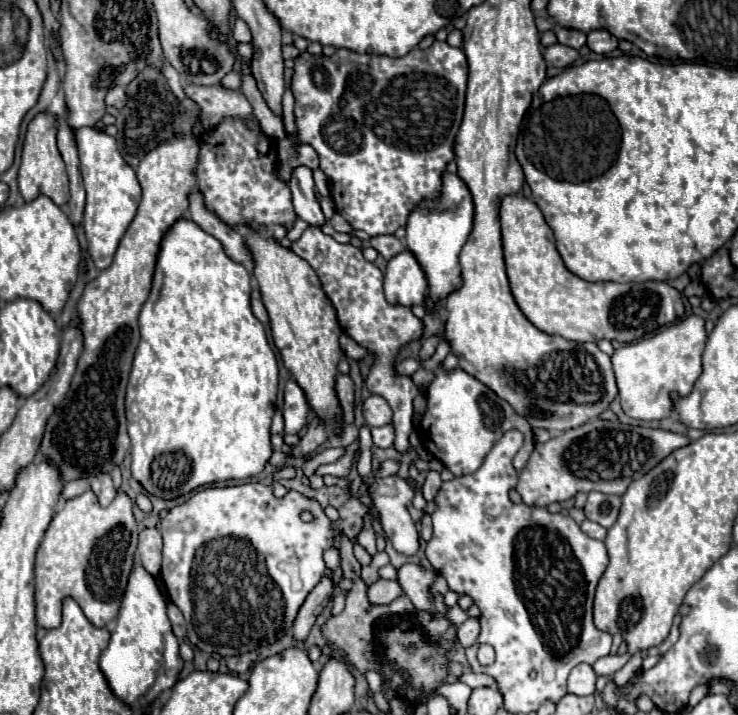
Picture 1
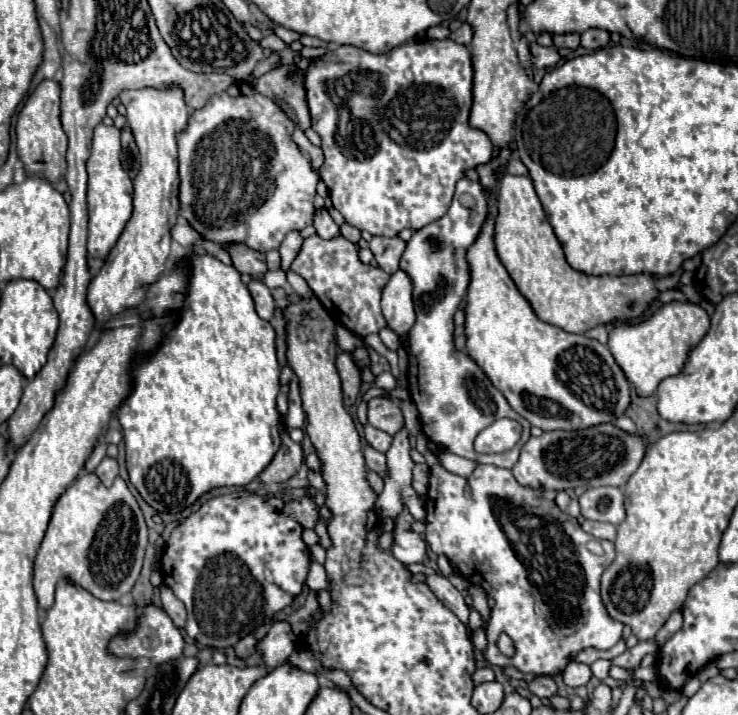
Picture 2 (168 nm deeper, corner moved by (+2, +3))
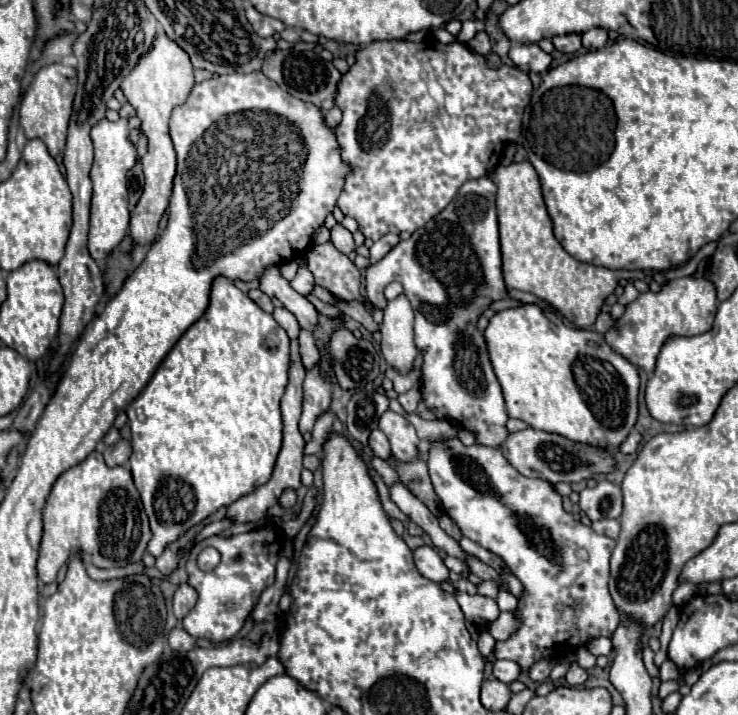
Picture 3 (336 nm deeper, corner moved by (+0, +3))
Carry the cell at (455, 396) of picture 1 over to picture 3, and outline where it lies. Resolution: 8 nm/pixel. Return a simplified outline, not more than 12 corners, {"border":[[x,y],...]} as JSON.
{"border":[[496,184],[456,198],[366,268],[400,282],[436,418],[508,436],[482,312],[508,290]]}

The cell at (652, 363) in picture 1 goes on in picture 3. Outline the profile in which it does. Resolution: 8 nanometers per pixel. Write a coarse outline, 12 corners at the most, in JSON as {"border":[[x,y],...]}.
{"border":[[684,276],[644,292],[606,342],[652,372],[674,334],[710,330],[710,280]]}

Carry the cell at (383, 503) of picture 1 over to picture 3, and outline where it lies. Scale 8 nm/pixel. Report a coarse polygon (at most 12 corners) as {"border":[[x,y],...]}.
{"border":[[422,546],[414,550],[416,568],[436,584],[446,582],[450,570],[440,554]]}

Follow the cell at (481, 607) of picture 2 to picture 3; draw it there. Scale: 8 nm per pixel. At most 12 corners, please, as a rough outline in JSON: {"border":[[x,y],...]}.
{"border":[[518,610],[502,612],[490,624],[496,640],[506,640],[520,626]]}

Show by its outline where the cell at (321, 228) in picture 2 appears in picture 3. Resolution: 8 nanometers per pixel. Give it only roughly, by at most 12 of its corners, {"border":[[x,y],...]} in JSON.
{"border":[[336,224],[330,242],[344,254],[350,254],[356,244],[352,234]]}

